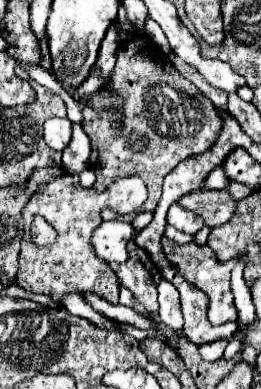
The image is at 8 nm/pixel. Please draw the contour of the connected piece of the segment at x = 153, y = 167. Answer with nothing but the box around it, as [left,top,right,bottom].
[82,34,220,212]

